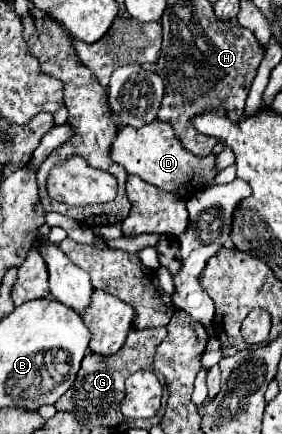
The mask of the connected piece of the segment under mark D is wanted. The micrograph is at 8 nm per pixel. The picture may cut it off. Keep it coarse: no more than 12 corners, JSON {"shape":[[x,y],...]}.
{"shape":[[161,119],[125,127],[111,159],[185,201],[219,173]]}

